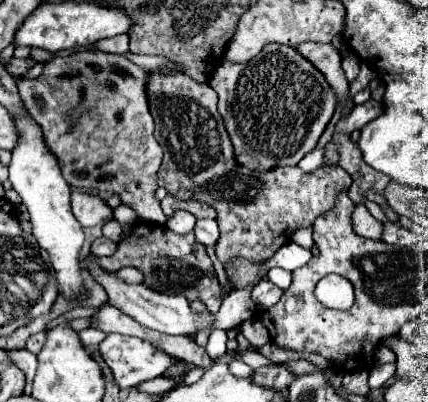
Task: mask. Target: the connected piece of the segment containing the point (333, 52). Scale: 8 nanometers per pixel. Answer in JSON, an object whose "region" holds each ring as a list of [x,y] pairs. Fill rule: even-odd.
{"region":[[[304,42],[298,46],[298,52],[306,56],[326,76],[328,82],[332,82],[332,88],[336,90],[340,104],[344,104],[348,96],[348,80],[340,66],[342,64],[340,52],[332,44],[318,44],[318,42]]]}

